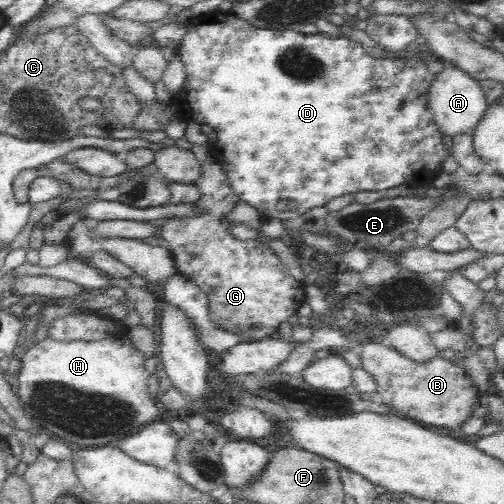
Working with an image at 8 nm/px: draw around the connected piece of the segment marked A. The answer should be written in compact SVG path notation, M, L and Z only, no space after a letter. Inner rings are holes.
M447 64L442 72L435 75L429 90L429 109L434 117L434 125L440 131L442 138L454 138L459 134L473 134L479 122L483 119L489 104L479 81L463 70Z

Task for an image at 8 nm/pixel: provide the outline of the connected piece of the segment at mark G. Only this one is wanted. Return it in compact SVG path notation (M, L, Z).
M192 145L191 151L196 155L200 163L200 176L192 185L200 192L200 198L194 205L194 212L190 216L172 216L160 221L160 237L168 242L168 249L173 254L175 266L179 275L188 278L202 292L206 293L208 299L208 317L212 324L224 329L226 332L240 335L242 342L265 339L276 333L282 322L290 319L290 316L297 317L298 311L302 309L302 302L306 298L304 282L294 279L288 273L288 269L280 263L278 257L268 248L259 248L248 241L240 240L232 229L239 223L230 221L228 214L232 212L240 200L232 193L225 169L218 163L212 162L209 156L209 149L199 145Z

